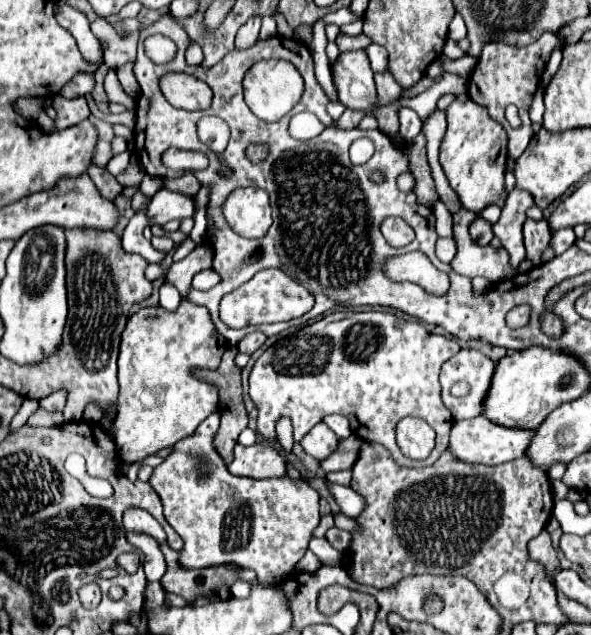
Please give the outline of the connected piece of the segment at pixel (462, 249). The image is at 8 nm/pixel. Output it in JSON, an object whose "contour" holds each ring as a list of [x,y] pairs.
{"contour":[[[465,208],[453,214],[453,235],[459,249],[451,261],[451,269],[470,279],[484,277],[492,284],[515,277],[518,272],[511,267],[507,251],[491,245],[479,247],[471,241],[469,223],[476,217],[476,213]]]}

